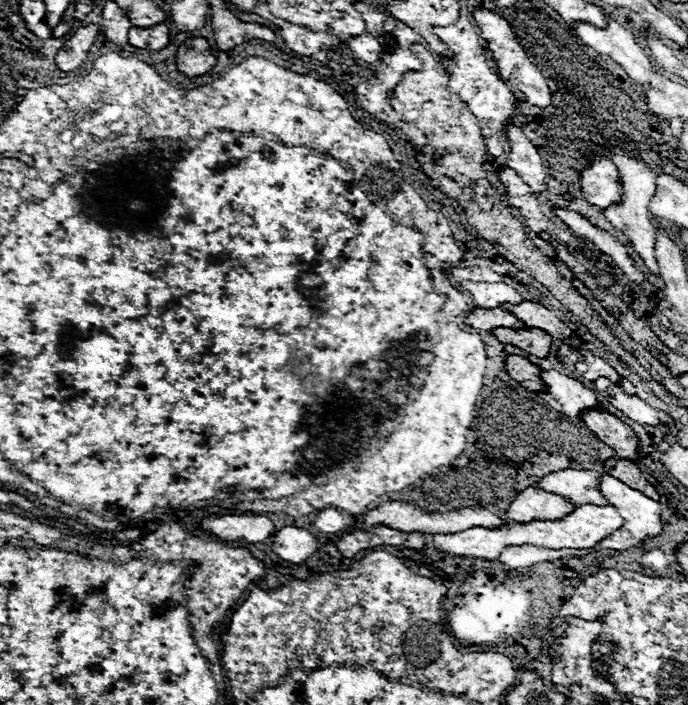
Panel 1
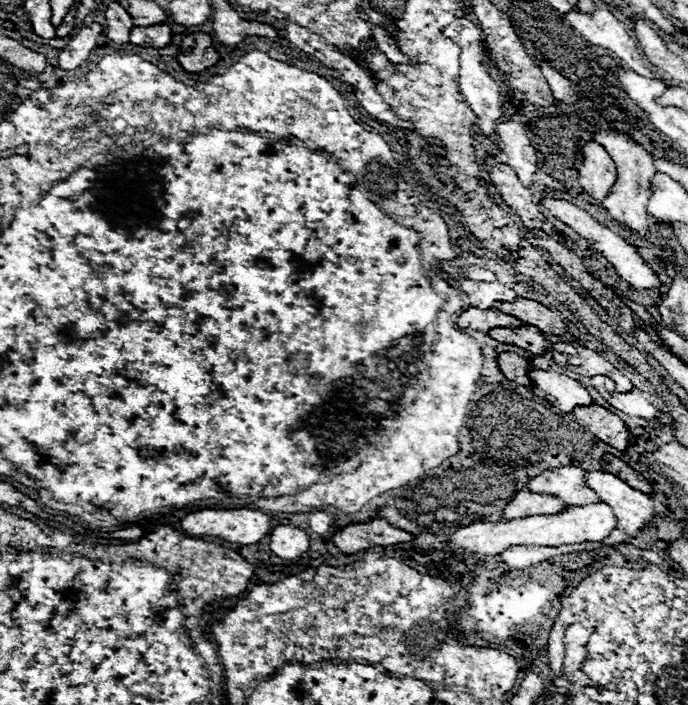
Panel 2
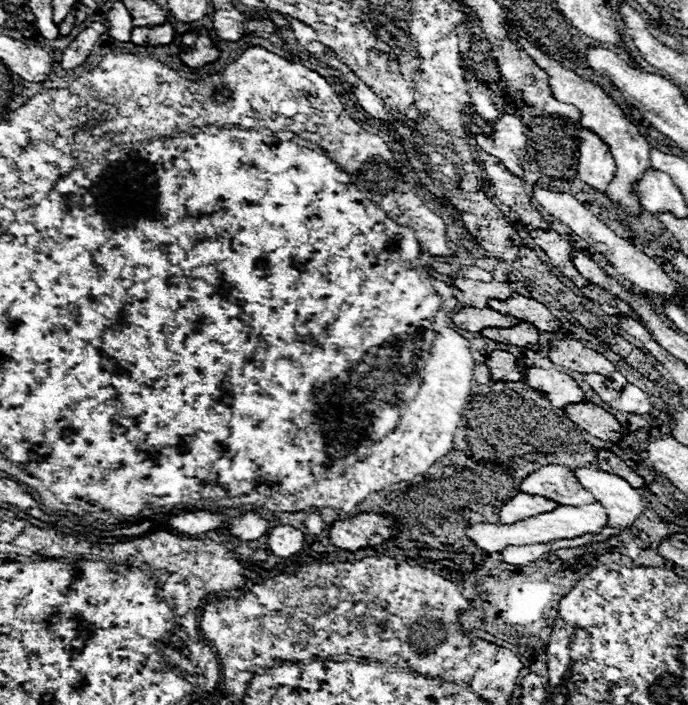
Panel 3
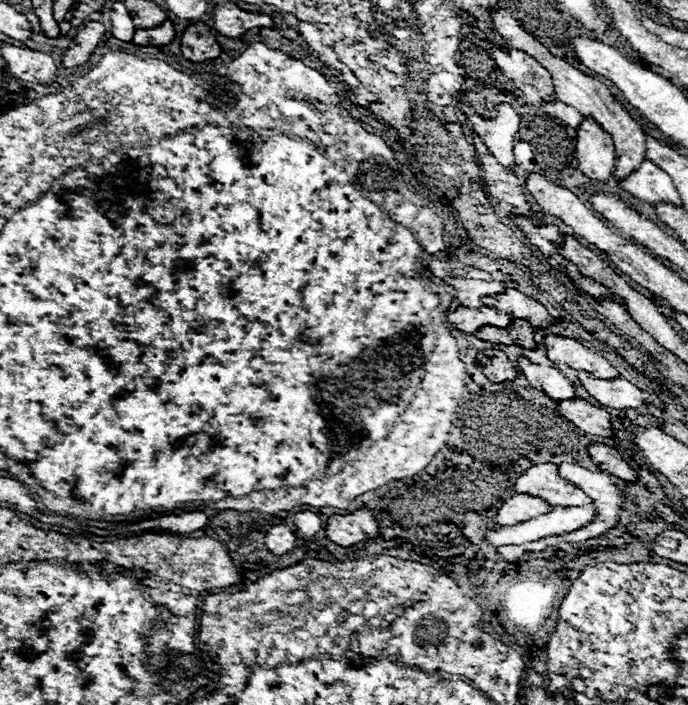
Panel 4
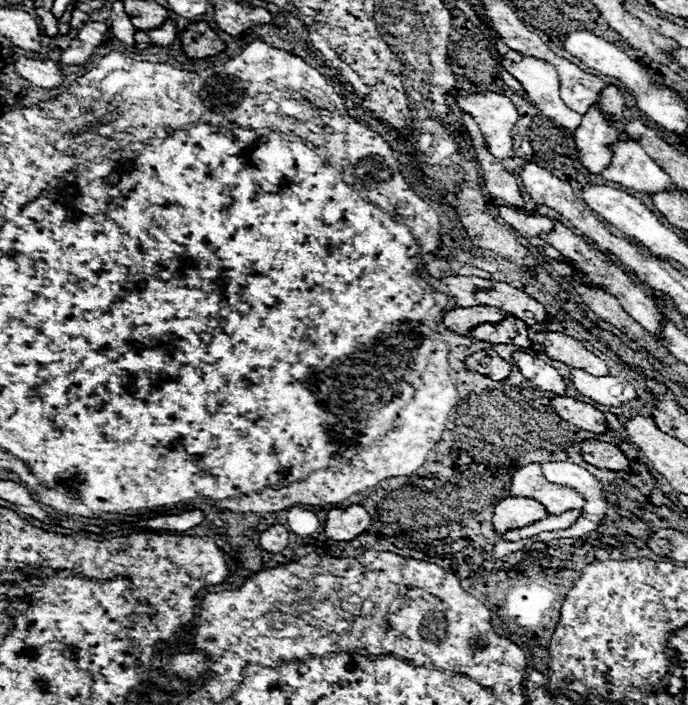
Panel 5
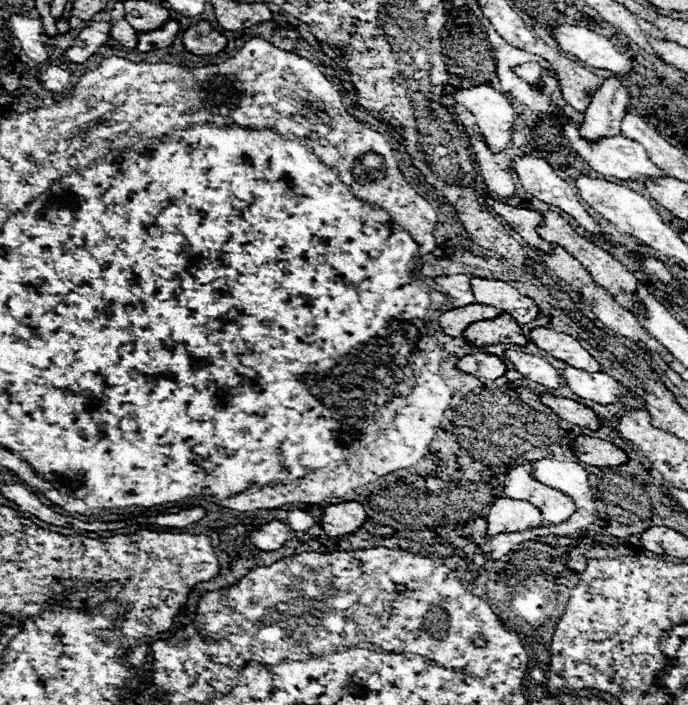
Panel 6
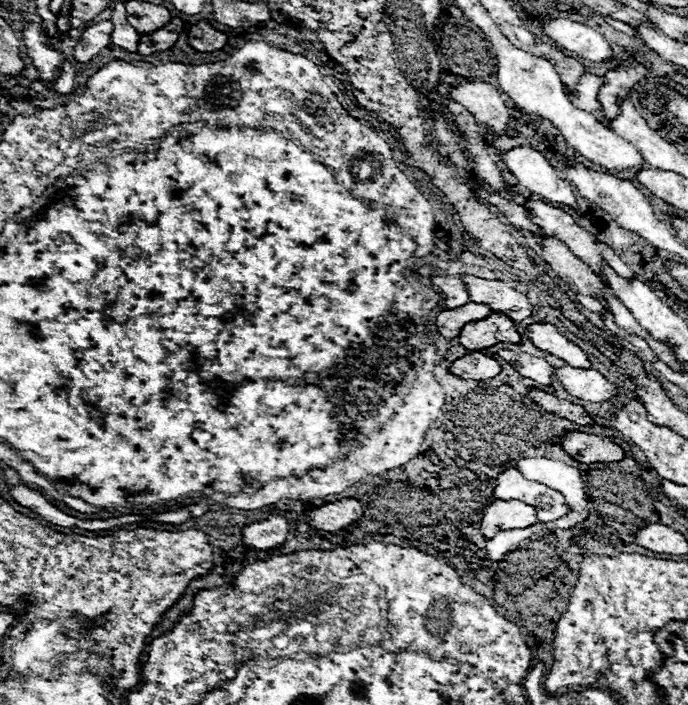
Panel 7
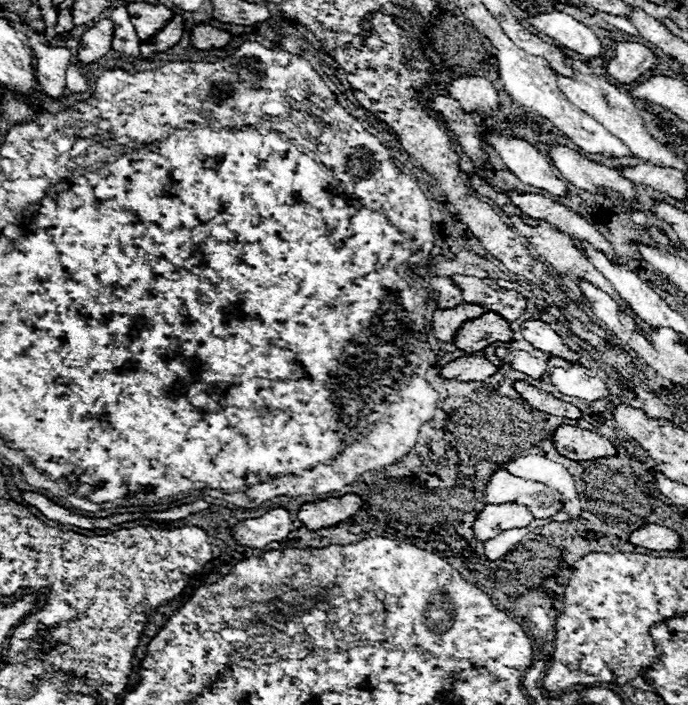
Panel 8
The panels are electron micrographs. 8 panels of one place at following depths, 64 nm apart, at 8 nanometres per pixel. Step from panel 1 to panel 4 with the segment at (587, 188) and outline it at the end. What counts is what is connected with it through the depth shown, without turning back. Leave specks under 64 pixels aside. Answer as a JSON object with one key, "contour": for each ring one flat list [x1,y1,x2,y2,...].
{"contour":[[584,118,576,130,576,158,588,178,610,180,616,162,614,140,592,118]]}

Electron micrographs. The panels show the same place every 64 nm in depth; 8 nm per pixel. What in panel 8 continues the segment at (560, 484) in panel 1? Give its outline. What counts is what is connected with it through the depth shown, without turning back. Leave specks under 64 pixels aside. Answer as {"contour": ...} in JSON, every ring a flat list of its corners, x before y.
{"contour":[[496,470,484,488,484,504,504,502,524,504,536,518,552,516,562,508,560,492,544,486,542,482,516,478,506,470]]}

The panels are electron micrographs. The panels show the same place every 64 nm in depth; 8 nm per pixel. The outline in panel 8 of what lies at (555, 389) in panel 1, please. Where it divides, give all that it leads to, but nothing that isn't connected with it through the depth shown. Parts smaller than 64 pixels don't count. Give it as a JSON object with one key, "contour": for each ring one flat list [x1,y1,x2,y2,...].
{"contour":[[496,348,496,356,502,360,502,362,508,362,514,370,520,370,522,374,528,374,532,378,540,378,548,364,540,358,534,358,530,356,528,352,522,352,522,350,508,350,508,348]]}

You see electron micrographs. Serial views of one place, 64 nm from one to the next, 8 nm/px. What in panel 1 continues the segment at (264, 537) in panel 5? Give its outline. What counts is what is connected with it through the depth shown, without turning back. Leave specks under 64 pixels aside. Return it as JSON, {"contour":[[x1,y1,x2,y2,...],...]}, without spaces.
{"contour":[[284,526,274,534,272,550,286,562,302,564,318,550,318,544,308,530,296,526]]}

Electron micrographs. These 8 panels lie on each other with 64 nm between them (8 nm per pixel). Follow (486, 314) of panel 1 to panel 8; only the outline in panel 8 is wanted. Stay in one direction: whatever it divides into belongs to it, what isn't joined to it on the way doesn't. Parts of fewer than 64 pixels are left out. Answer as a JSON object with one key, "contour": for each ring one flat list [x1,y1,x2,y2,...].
{"contour":[[460,304,456,308,448,308,448,310,436,310,432,314,432,328,434,328,434,336,440,340,440,342,452,342,454,340,454,334,456,330,476,318,476,316,482,316,484,314,484,308,476,308,476,304]]}

